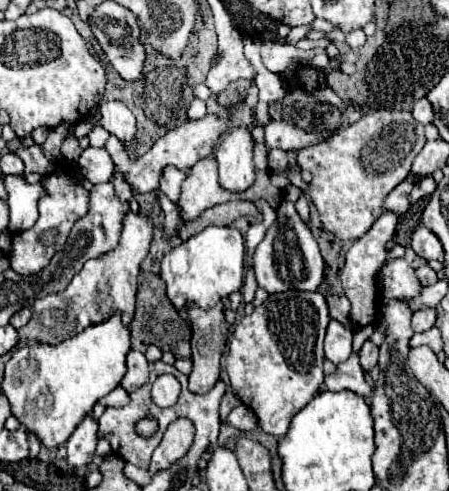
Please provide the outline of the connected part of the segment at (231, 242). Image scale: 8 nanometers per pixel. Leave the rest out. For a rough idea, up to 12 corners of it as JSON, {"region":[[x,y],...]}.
{"region":[[209,226],[161,260],[177,310],[243,284],[243,236]]}

